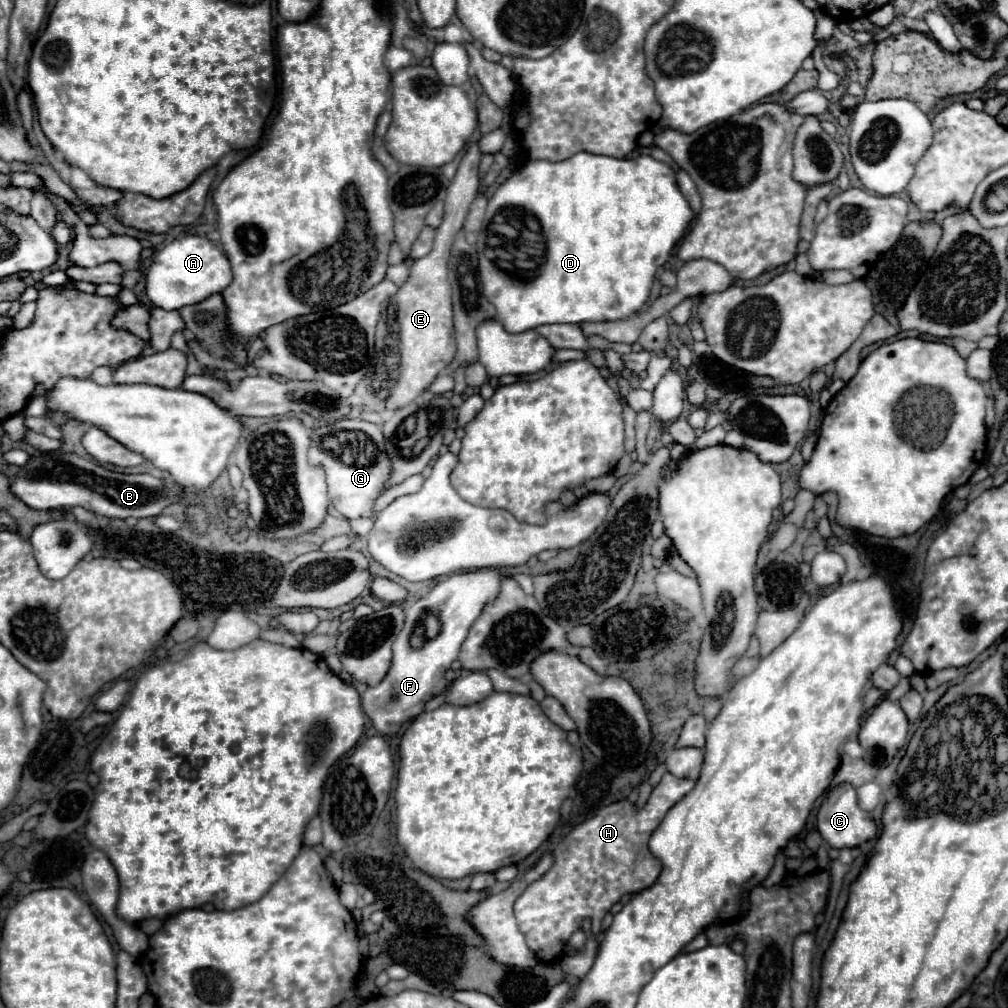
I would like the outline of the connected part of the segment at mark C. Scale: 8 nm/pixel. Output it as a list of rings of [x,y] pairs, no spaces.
[[[841,783],[833,789],[829,789],[829,795],[823,799],[821,809],[817,813],[817,827],[821,837],[835,849],[843,849],[843,847],[857,847],[869,839],[873,839],[877,835],[877,825],[875,821],[869,817],[867,811],[863,811],[857,805],[857,793],[855,787],[849,783]]]

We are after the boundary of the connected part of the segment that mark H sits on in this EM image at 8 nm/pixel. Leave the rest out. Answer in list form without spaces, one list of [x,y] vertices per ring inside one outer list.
[[[663,773],[643,809],[635,809],[627,799],[615,801],[575,825],[569,835],[555,845],[551,869],[533,881],[513,907],[517,925],[527,939],[527,947],[539,961],[553,963],[555,959],[561,959],[569,937],[581,929],[585,919],[589,919],[593,931],[599,933],[603,917],[623,895],[647,889],[657,881],[661,861],[649,851],[649,837],[667,811],[681,801],[693,785],[691,779]]]

